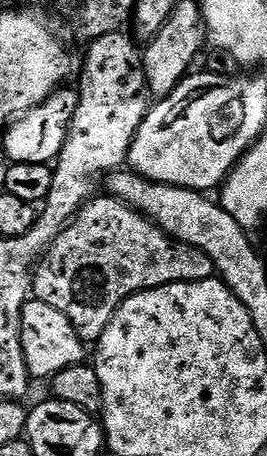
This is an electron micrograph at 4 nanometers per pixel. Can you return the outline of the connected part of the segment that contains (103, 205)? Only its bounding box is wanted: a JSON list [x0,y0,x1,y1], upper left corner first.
[32,198,214,341]

